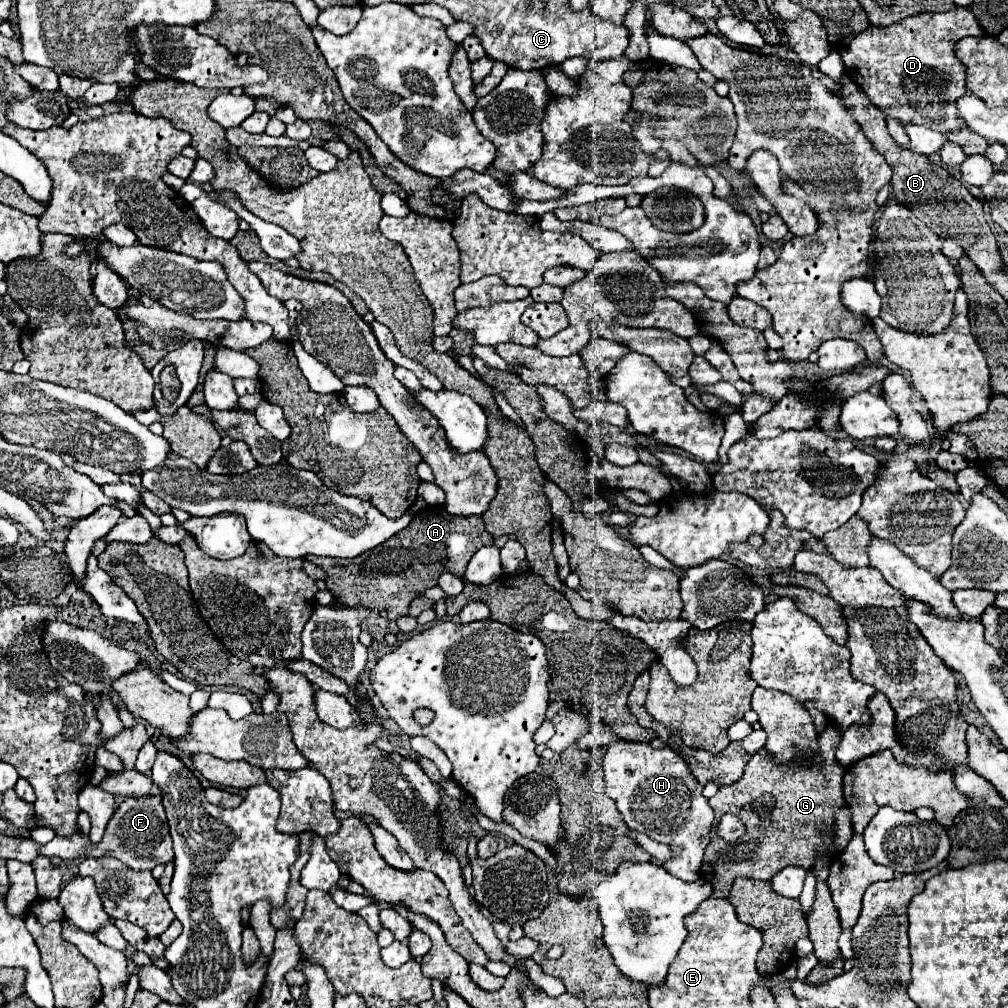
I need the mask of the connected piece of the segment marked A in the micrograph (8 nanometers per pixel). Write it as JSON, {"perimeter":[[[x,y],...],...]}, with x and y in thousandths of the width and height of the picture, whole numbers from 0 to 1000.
{"perimeter":[[[426,502],[412,510],[402,526],[388,532],[376,544],[360,548],[354,556],[318,552],[307,552],[305,556],[320,563],[324,585],[328,585],[334,597],[366,601],[372,607],[382,607],[386,615],[394,615],[404,609],[410,593],[420,591],[424,583],[434,579],[439,567],[459,571],[467,552],[481,540],[489,540],[489,534],[481,528],[477,512],[447,512],[439,502]]]}

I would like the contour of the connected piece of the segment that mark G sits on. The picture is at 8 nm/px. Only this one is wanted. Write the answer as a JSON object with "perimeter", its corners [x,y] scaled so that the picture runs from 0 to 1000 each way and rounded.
{"perimeter":[[[820,718],[820,722],[813,728],[813,742],[807,744],[795,744],[795,752],[807,754],[805,760],[797,760],[793,756],[785,758],[769,758],[765,746],[759,746],[755,742],[743,758],[739,760],[739,768],[735,774],[723,780],[715,780],[713,786],[703,792],[703,800],[709,804],[711,810],[725,806],[725,804],[735,804],[735,815],[741,819],[741,837],[717,837],[717,833],[705,833],[705,837],[699,843],[697,859],[695,859],[695,869],[701,871],[701,875],[707,879],[707,889],[709,891],[721,891],[725,885],[725,877],[731,871],[749,871],[749,873],[765,873],[769,865],[777,863],[779,859],[795,859],[795,861],[805,861],[813,849],[813,845],[824,847],[828,843],[828,806],[836,802],[836,766],[838,762],[828,754],[828,742],[832,740],[836,726],[828,722],[828,718]]]}

